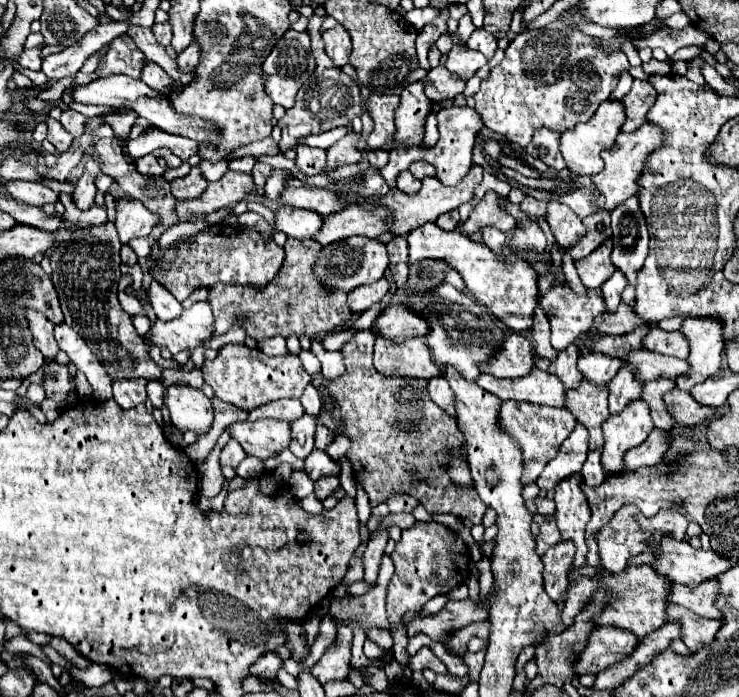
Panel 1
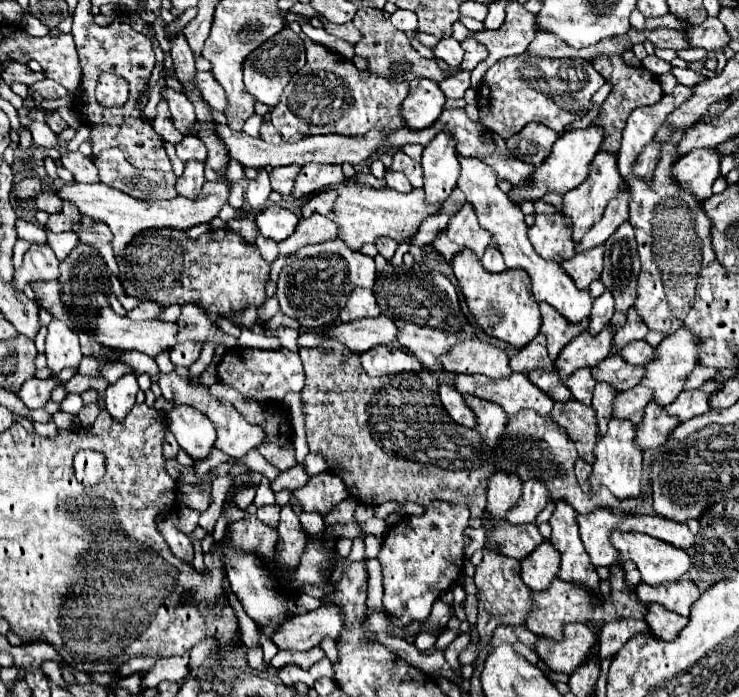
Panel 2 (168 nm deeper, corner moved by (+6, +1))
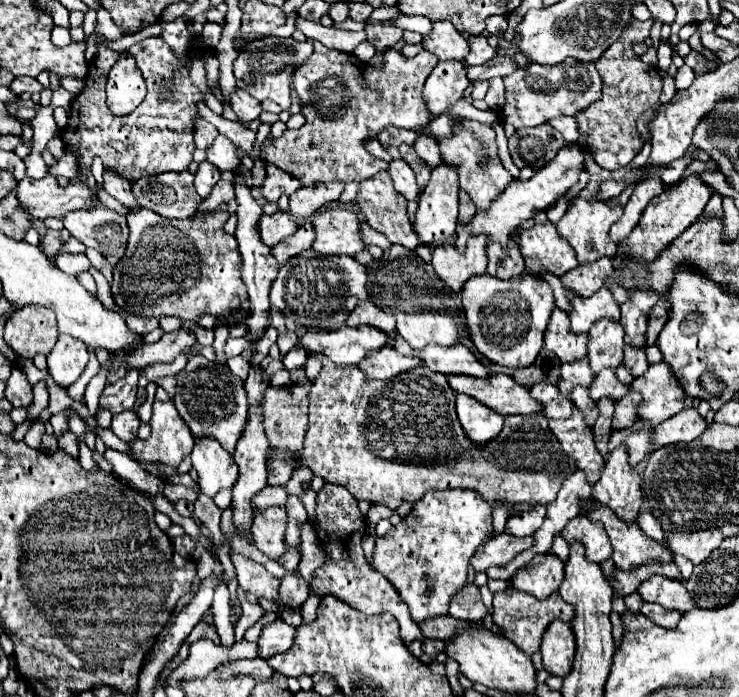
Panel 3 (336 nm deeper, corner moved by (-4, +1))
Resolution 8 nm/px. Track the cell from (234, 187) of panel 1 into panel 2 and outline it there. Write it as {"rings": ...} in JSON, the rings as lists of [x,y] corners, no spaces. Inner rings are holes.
{"rings":[[[216,181],[216,183],[204,183],[200,195],[196,199],[186,199],[186,197],[174,197],[168,201],[158,201],[158,203],[146,203],[140,199],[134,199],[118,189],[106,187],[104,183],[72,183],[72,185],[64,185],[58,191],[60,199],[68,199],[72,201],[80,213],[84,215],[92,215],[100,221],[104,221],[112,235],[114,235],[114,245],[112,251],[114,255],[122,255],[122,249],[126,249],[126,243],[130,243],[130,239],[134,239],[134,235],[138,235],[138,231],[148,231],[148,229],[162,229],[162,227],[172,227],[172,229],[186,229],[186,227],[194,227],[200,223],[210,223],[212,217],[218,215],[218,211],[222,209],[222,205],[228,201],[230,195],[230,187],[224,181]]]}

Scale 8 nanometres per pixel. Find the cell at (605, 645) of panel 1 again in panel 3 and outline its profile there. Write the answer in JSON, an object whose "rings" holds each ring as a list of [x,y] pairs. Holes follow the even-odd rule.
{"rings":[[[552,621],[552,625],[546,629],[542,637],[542,647],[540,647],[544,669],[550,675],[566,677],[572,667],[574,651],[576,651],[576,639],[570,629],[570,623]]]}

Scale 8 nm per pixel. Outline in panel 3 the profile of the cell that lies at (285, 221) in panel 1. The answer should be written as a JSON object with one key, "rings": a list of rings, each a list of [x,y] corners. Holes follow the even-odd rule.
{"rings":[[[278,211],[274,215],[260,217],[260,239],[264,239],[264,243],[268,243],[268,247],[274,247],[284,237],[294,235],[296,229],[298,227],[296,227],[296,223],[292,221],[292,217],[288,213]]]}

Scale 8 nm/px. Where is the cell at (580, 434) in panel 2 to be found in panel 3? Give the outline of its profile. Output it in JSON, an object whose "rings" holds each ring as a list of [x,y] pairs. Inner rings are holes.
{"rings":[[[574,411],[570,419],[550,419],[548,427],[560,441],[562,449],[576,461],[578,469],[586,473],[586,483],[594,485],[600,479],[604,459],[596,451],[592,429],[586,427],[580,411]]]}

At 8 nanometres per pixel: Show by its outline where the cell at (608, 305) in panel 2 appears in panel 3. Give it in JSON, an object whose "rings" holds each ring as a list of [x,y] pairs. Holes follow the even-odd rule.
{"rings":[[[598,321],[588,333],[588,361],[594,375],[600,369],[616,369],[622,363],[622,349],[624,349],[624,331],[622,325],[612,321]]]}

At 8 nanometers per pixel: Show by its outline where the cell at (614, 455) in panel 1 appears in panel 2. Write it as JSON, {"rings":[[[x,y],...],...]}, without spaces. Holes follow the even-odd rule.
{"rings":[[[612,419],[608,423],[606,435],[598,437],[594,447],[594,469],[590,475],[592,491],[598,491],[600,485],[606,485],[614,497],[626,499],[626,497],[638,497],[642,491],[642,451],[634,443],[634,423],[626,423],[624,419]]]}

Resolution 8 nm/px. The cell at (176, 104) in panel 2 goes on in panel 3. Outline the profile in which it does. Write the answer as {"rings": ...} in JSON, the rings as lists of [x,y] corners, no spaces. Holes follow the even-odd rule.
{"rings":[[[198,119],[198,121],[196,121],[194,141],[196,141],[196,147],[198,147],[198,149],[206,151],[206,149],[214,143],[216,135],[218,135],[218,129],[216,129],[214,125],[210,125],[210,123],[204,121],[204,119]]]}

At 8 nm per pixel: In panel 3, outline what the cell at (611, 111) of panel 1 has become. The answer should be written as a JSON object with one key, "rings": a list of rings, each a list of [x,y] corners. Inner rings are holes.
{"rings":[[[578,145],[572,147],[562,147],[556,157],[552,159],[552,163],[546,163],[546,167],[538,169],[536,175],[530,181],[512,181],[504,193],[500,195],[500,199],[492,201],[492,207],[488,207],[488,211],[476,211],[476,215],[472,217],[472,221],[468,223],[458,223],[458,231],[456,231],[456,239],[452,241],[452,245],[458,251],[464,251],[466,247],[466,239],[472,235],[486,235],[492,241],[506,245],[508,237],[512,237],[512,231],[518,231],[518,227],[522,225],[522,221],[532,219],[534,213],[538,211],[546,211],[548,207],[552,207],[558,197],[562,197],[580,177],[582,171],[586,171],[584,167],[584,151]]]}

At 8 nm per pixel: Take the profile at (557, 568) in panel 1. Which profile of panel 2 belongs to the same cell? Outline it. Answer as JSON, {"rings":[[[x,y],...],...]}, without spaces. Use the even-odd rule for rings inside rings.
{"rings":[[[546,541],[522,561],[522,581],[532,591],[546,591],[558,573],[558,563],[558,549]]]}

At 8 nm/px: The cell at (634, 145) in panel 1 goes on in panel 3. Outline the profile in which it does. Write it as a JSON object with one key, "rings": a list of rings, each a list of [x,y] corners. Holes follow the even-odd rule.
{"rings":[[[594,175],[592,181],[588,183],[588,187],[578,195],[578,199],[572,203],[572,207],[566,211],[566,215],[562,217],[562,221],[556,225],[556,231],[560,233],[560,237],[564,237],[568,241],[568,245],[576,251],[576,259],[578,263],[590,263],[596,261],[600,257],[614,257],[618,245],[610,239],[608,231],[612,227],[612,223],[616,223],[616,219],[620,219],[622,215],[622,207],[608,207],[606,201],[588,201],[600,185],[600,177]]]}

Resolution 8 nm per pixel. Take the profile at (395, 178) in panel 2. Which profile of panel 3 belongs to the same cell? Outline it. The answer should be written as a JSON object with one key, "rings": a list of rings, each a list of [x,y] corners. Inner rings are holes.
{"rings":[[[392,159],[388,165],[390,165],[388,173],[394,181],[394,189],[408,201],[418,199],[420,187],[416,185],[416,177],[414,177],[414,171],[410,169],[410,165],[404,159]]]}

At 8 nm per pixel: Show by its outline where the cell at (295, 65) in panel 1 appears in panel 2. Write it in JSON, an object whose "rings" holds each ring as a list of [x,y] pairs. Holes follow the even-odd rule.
{"rings":[[[284,27],[274,39],[268,39],[262,43],[262,47],[254,49],[246,61],[244,61],[244,85],[246,91],[252,93],[260,103],[268,107],[276,107],[280,101],[280,95],[288,83],[288,79],[298,73],[306,63],[306,51],[304,51],[304,41],[300,35],[296,35],[290,27]]]}

